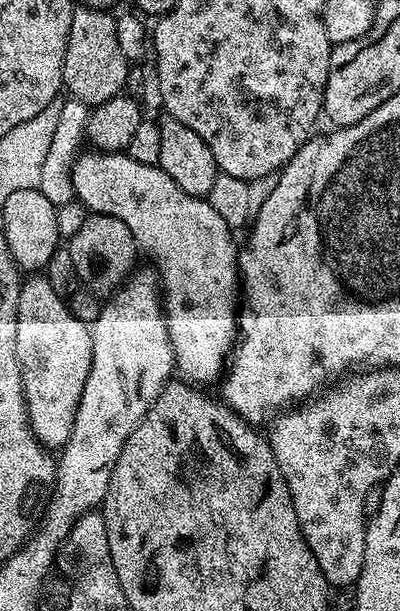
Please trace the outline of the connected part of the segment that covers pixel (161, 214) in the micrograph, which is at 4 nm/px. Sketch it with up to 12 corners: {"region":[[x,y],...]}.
{"region":[[81,153],[73,192],[153,258],[175,369],[226,370],[234,230],[159,166]]}

